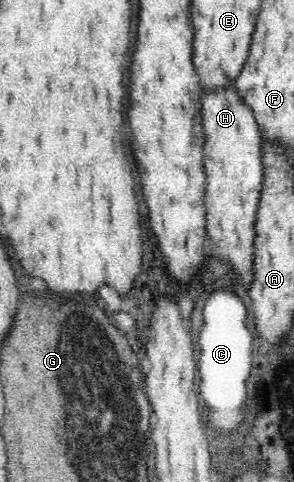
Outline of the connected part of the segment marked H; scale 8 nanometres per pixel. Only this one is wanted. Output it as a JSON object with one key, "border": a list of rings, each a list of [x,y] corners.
{"border":[[[236,86],[203,90],[202,130],[205,134],[203,163],[206,173],[204,204],[211,255],[230,263],[239,272],[245,289],[253,283],[255,220],[260,202],[264,167],[260,151],[261,132],[253,110],[243,101]]]}

